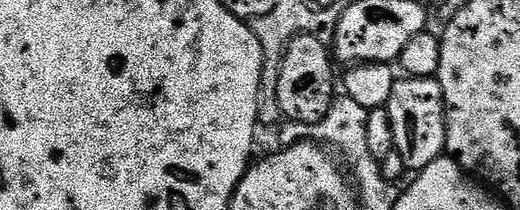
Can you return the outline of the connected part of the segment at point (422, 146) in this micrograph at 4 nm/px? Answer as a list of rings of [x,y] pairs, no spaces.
[[[403,76],[396,79],[386,109],[389,122],[393,126],[394,152],[401,154],[401,162],[405,162],[408,170],[417,174],[422,168],[444,155],[447,146],[447,119],[443,91],[436,77]]]

